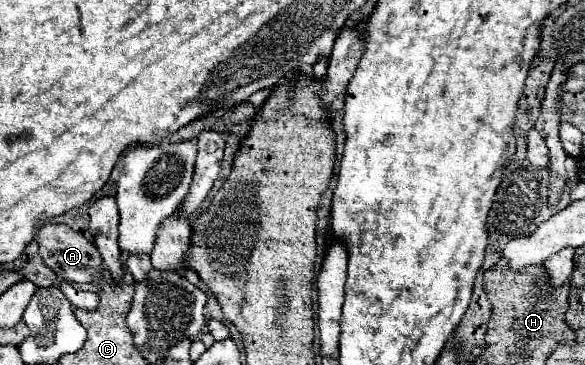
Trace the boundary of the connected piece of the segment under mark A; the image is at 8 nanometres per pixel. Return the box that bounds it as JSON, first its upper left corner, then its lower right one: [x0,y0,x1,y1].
[37,223,105,283]

